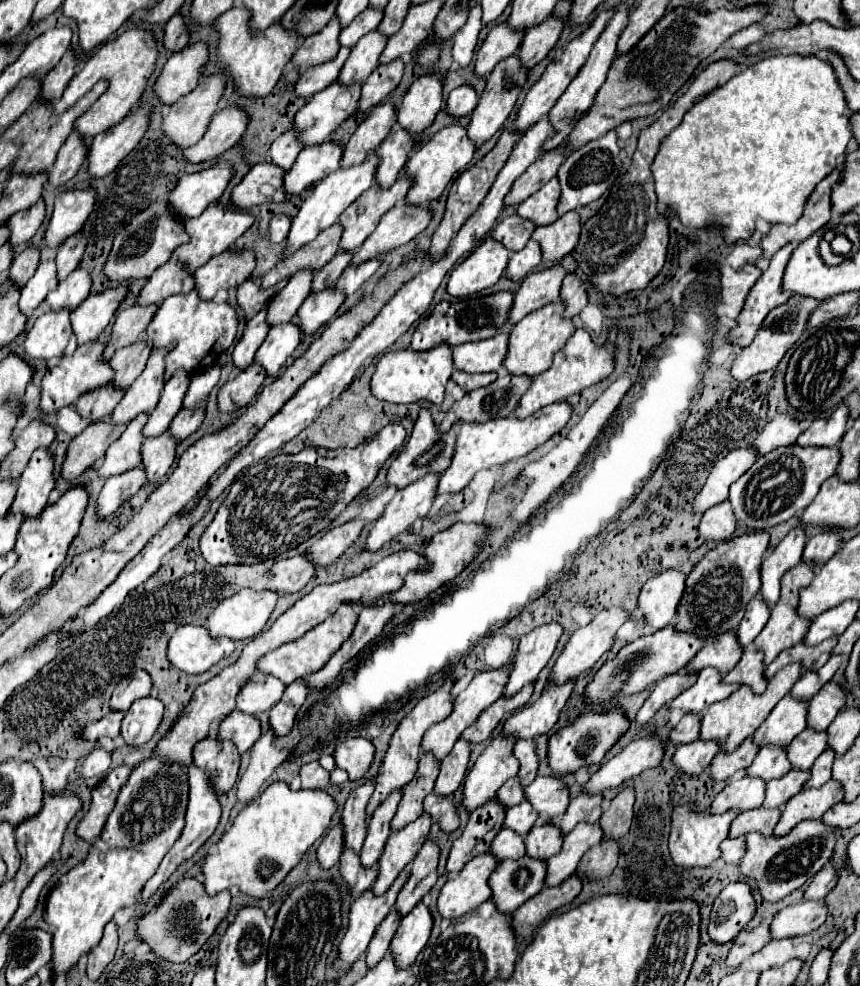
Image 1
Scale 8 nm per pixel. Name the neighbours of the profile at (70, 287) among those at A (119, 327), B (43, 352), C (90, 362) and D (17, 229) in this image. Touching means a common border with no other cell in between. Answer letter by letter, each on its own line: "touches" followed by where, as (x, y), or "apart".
A: apart
B: touches (60, 310)
C: apart
D: apart

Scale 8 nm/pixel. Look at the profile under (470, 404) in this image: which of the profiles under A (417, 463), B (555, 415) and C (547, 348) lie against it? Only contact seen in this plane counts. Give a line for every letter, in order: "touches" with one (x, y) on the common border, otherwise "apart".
A: touches (447, 429)
B: touches (486, 420)
C: touches (520, 374)

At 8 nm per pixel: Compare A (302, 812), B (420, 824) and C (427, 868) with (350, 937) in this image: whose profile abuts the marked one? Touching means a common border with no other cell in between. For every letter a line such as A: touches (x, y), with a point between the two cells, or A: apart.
A: apart
B: touches (389, 887)
C: touches (401, 887)

